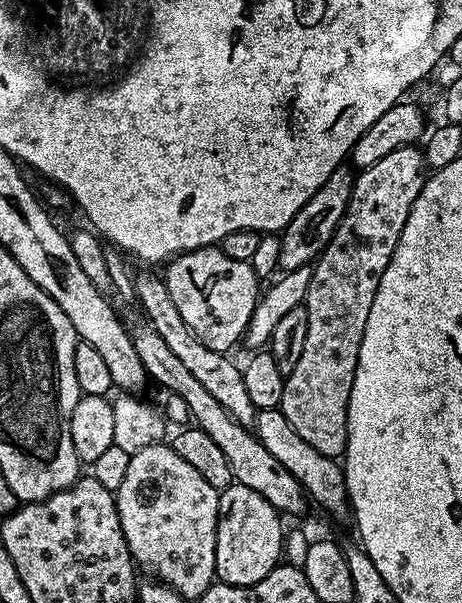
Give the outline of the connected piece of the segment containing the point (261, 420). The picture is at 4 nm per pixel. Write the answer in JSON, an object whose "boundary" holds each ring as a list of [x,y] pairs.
{"boundary":[[[278,408],[257,410],[254,433],[256,439],[266,448],[266,452],[270,452],[274,460],[282,463],[303,484],[304,493],[315,505],[317,502],[332,518],[349,517],[350,503],[348,489],[344,483],[344,467],[337,459],[322,456],[318,448],[310,448],[310,444],[306,444],[306,440],[302,440],[302,436],[294,432],[290,420],[286,420],[286,416]]]}

